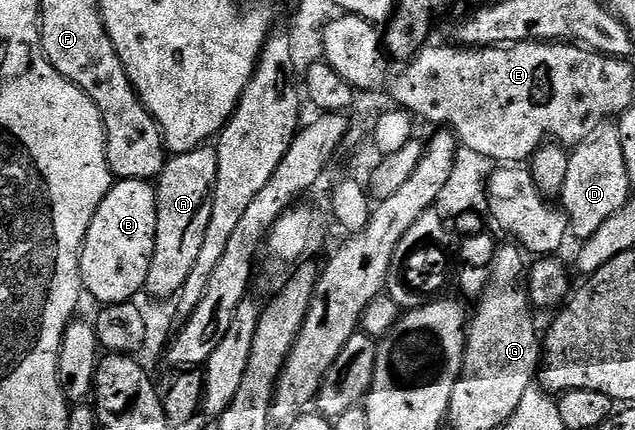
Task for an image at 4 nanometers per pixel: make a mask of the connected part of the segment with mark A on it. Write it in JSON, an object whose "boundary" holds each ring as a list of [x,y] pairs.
{"boundary":[[[207,144],[168,157],[163,163],[163,171],[155,186],[157,232],[145,287],[152,299],[167,300],[177,295],[193,271],[194,261],[204,243],[205,230],[209,226],[211,193],[217,180],[217,168],[216,151]]]}

